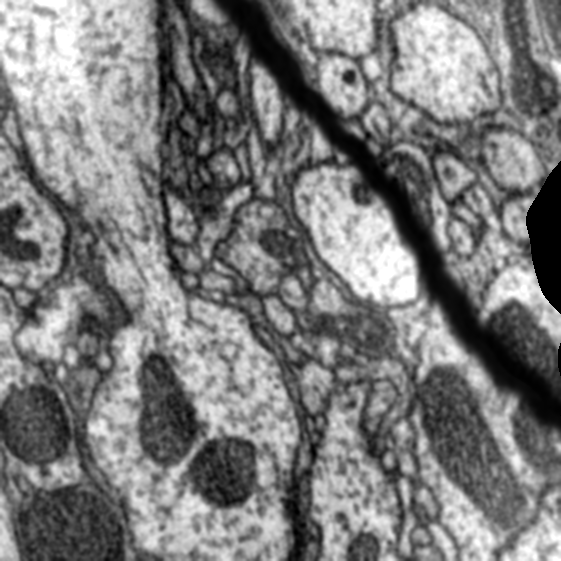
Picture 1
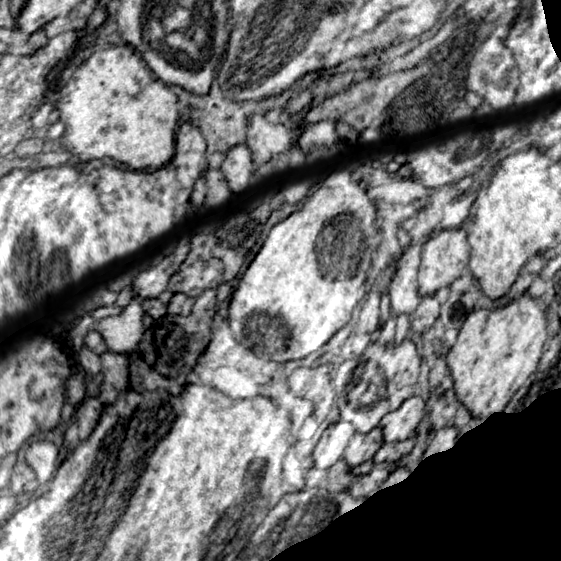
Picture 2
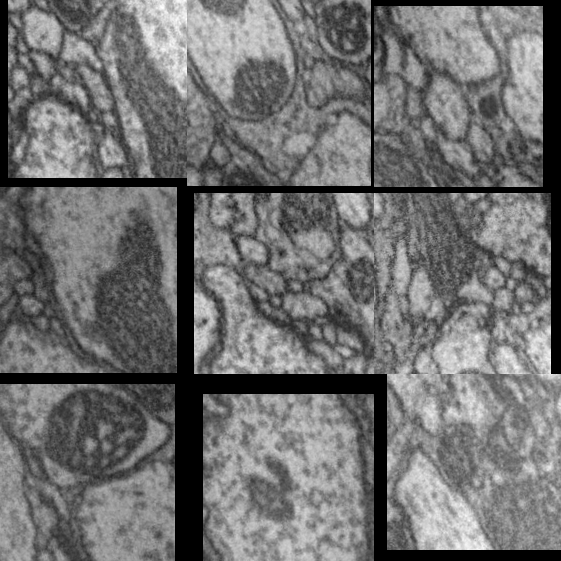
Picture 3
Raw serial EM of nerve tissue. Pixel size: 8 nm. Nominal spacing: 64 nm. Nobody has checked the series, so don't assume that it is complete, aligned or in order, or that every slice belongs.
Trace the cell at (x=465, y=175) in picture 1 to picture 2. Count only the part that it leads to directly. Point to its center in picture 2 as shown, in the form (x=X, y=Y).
(x=401, y=424)

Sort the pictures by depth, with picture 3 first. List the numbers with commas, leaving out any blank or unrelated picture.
3, 2, 1

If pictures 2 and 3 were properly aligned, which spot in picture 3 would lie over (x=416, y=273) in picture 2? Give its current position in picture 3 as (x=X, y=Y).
(x=440, y=127)

